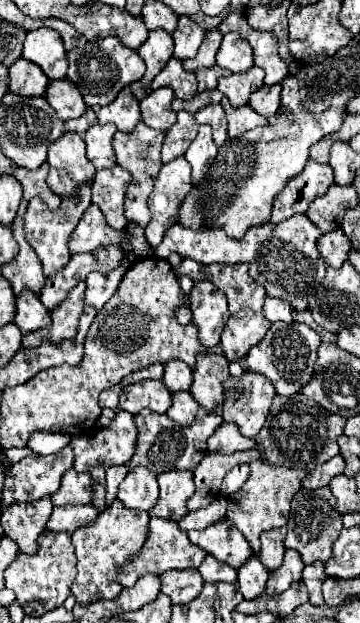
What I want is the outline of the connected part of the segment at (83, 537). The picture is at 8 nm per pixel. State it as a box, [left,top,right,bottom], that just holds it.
[71,499,149,605]

